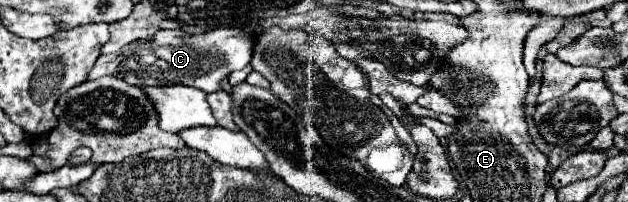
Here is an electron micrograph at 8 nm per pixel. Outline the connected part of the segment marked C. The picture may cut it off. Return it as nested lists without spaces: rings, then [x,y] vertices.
[[[217,28],[203,34],[187,34],[183,30],[159,30],[147,40],[137,40],[123,46],[115,54],[99,56],[87,80],[117,76],[133,86],[171,86],[187,84],[203,92],[215,92],[221,80],[231,72],[245,68],[251,62],[255,34],[249,28]]]

